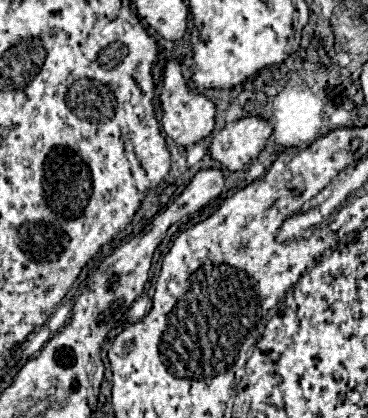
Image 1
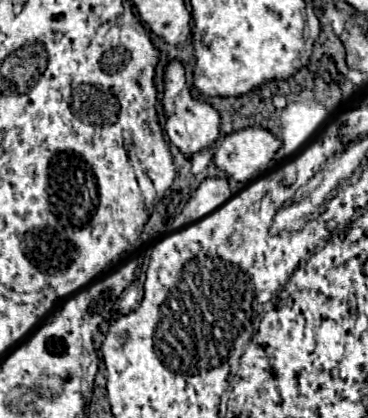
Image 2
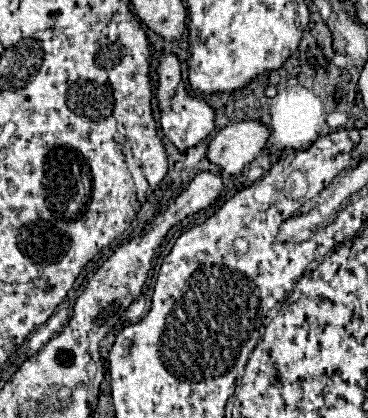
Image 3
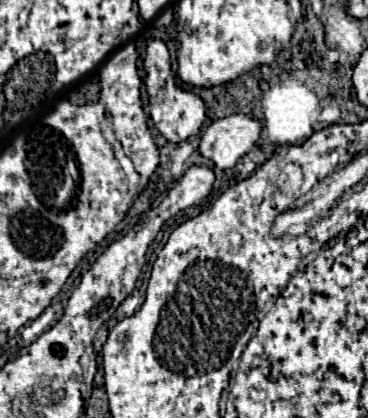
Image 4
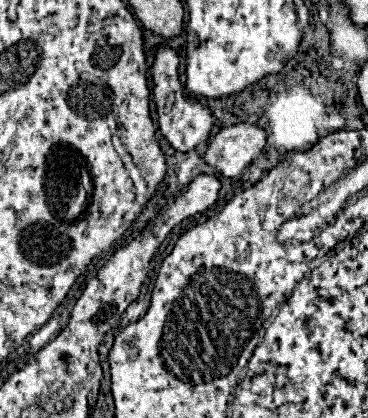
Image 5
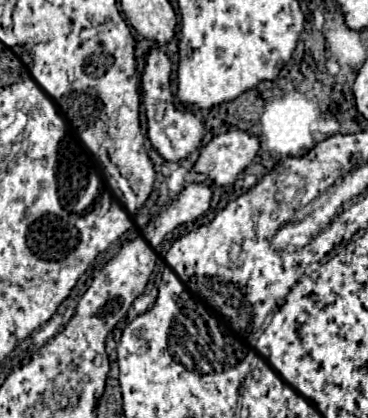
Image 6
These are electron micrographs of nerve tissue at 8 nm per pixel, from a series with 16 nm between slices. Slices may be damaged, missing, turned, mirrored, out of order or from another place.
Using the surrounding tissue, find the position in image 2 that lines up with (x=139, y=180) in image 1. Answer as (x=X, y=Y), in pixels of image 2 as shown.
(x=146, y=188)

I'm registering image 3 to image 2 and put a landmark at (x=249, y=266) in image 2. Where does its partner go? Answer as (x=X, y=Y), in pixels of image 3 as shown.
(x=254, y=272)

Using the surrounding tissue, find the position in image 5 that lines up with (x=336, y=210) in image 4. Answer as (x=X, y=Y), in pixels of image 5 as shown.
(x=341, y=215)

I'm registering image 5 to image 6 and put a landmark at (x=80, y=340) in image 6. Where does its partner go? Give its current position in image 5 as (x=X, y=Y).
(x=74, y=346)

